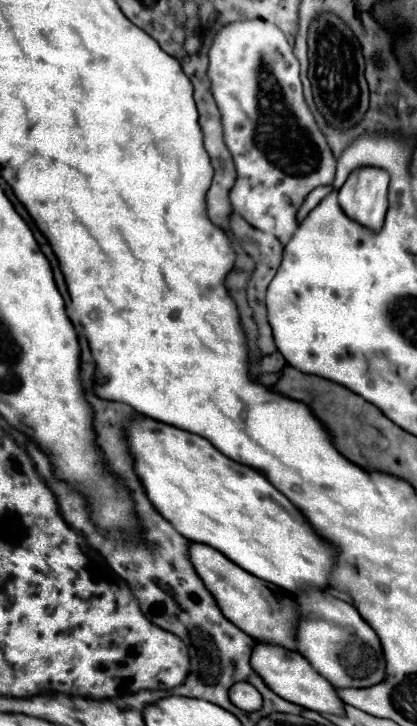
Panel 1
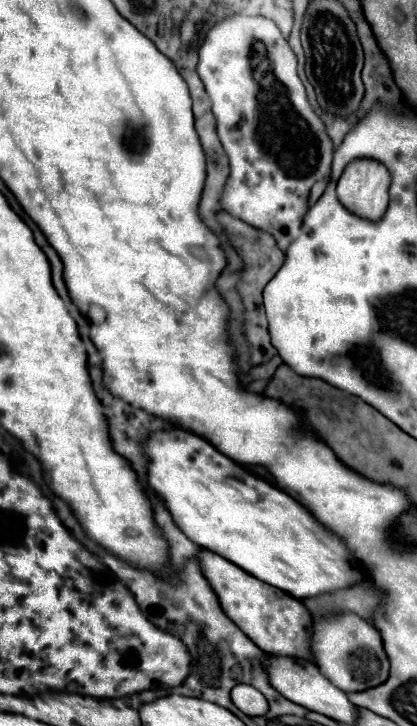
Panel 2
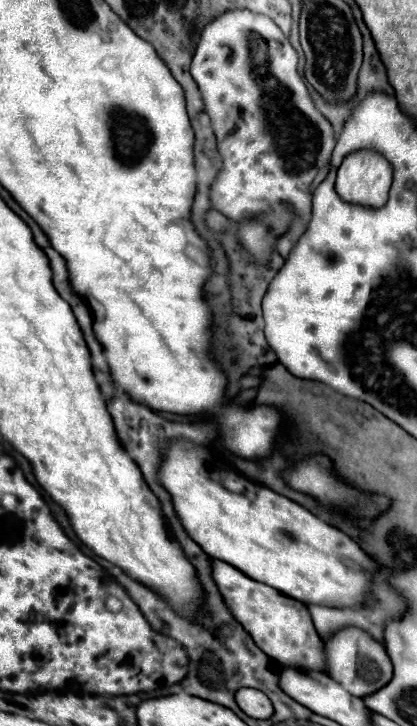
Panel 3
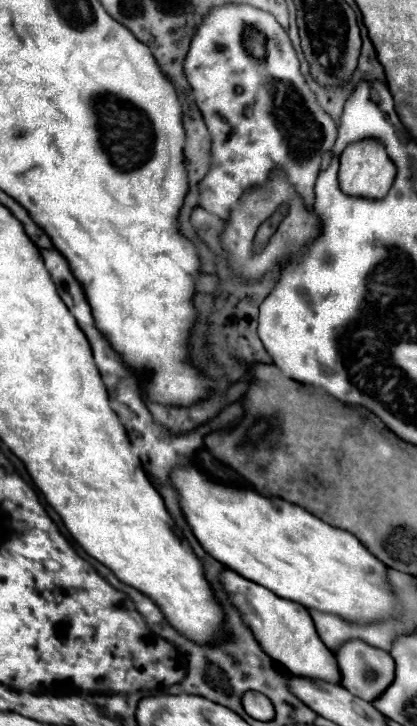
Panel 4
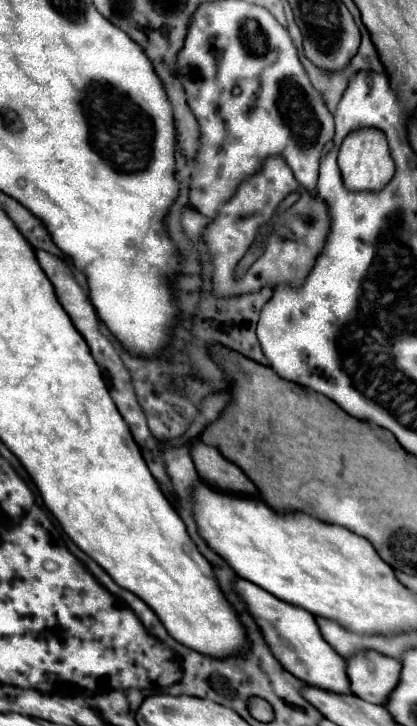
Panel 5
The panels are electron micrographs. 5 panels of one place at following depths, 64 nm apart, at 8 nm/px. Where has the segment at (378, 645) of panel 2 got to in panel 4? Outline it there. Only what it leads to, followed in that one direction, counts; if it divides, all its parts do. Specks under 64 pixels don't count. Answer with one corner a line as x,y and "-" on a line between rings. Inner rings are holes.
352,640
334,654
340,664
342,686
366,702
380,698
394,682
396,664
394,658
384,650
372,648
360,640

